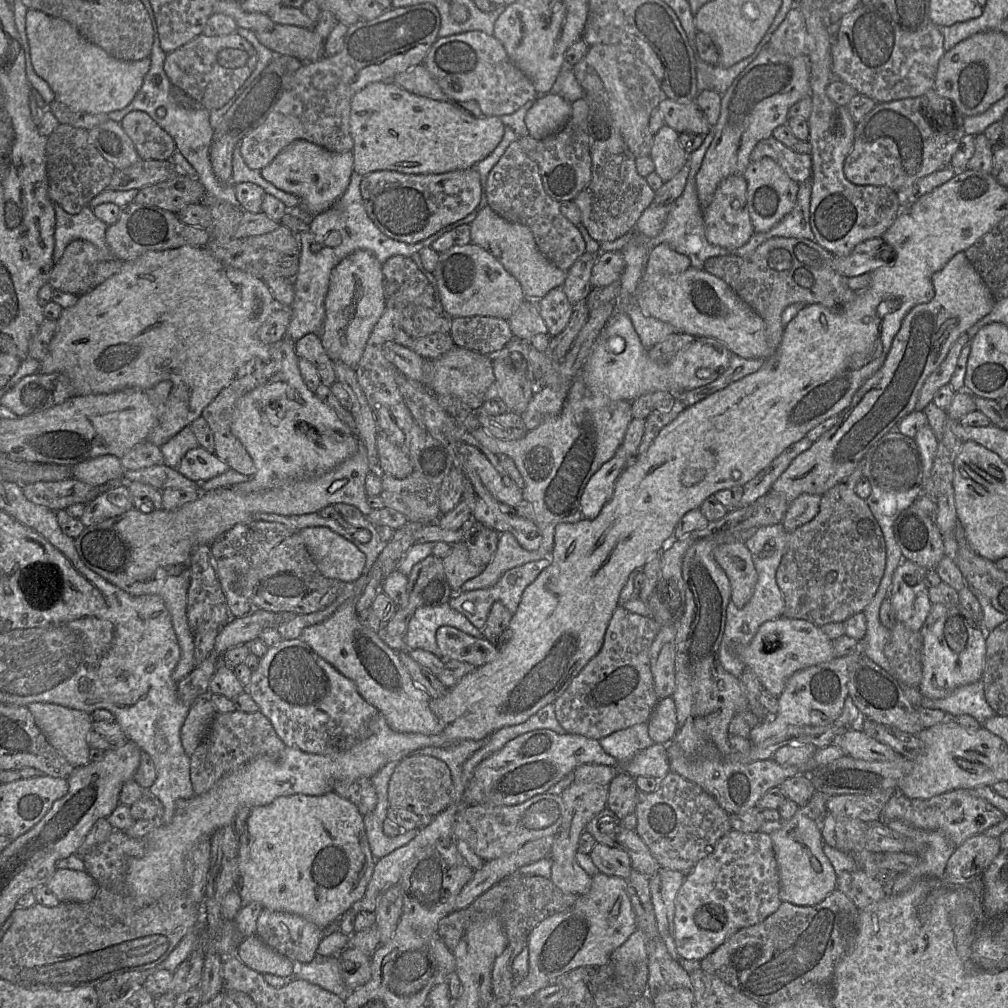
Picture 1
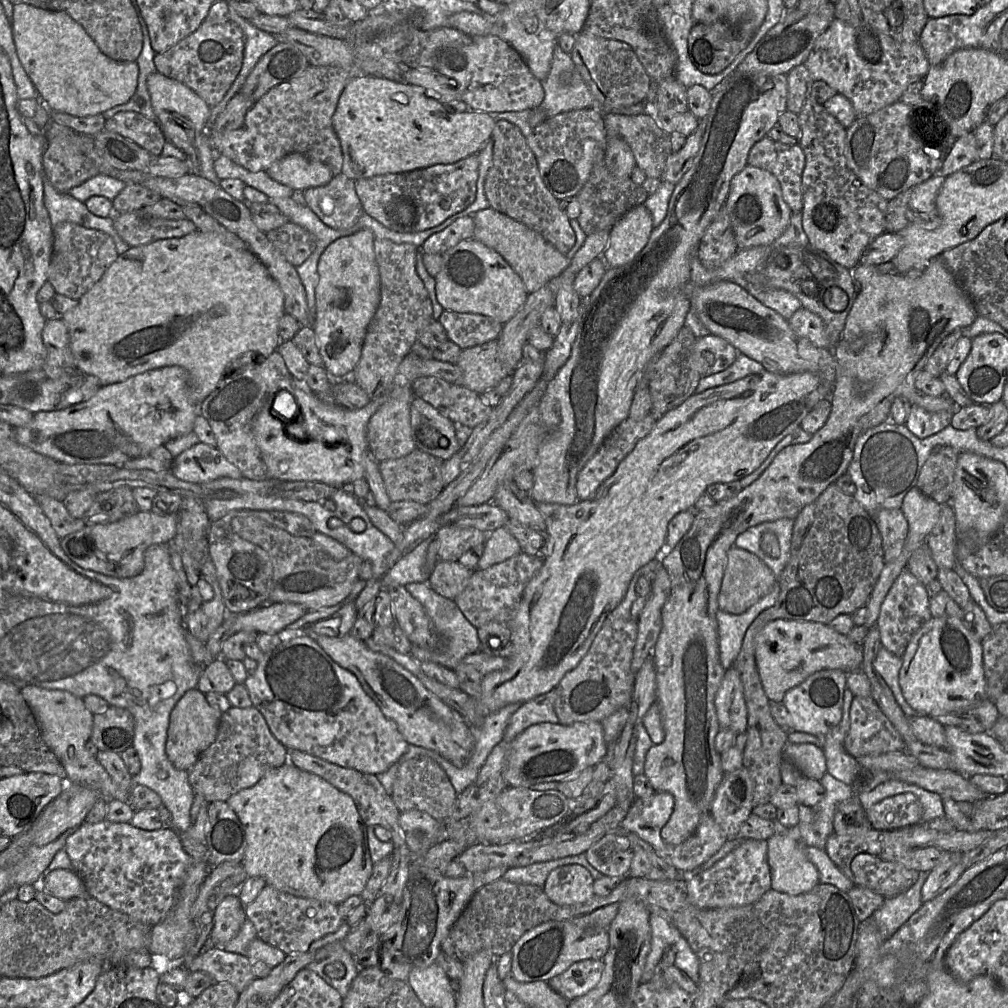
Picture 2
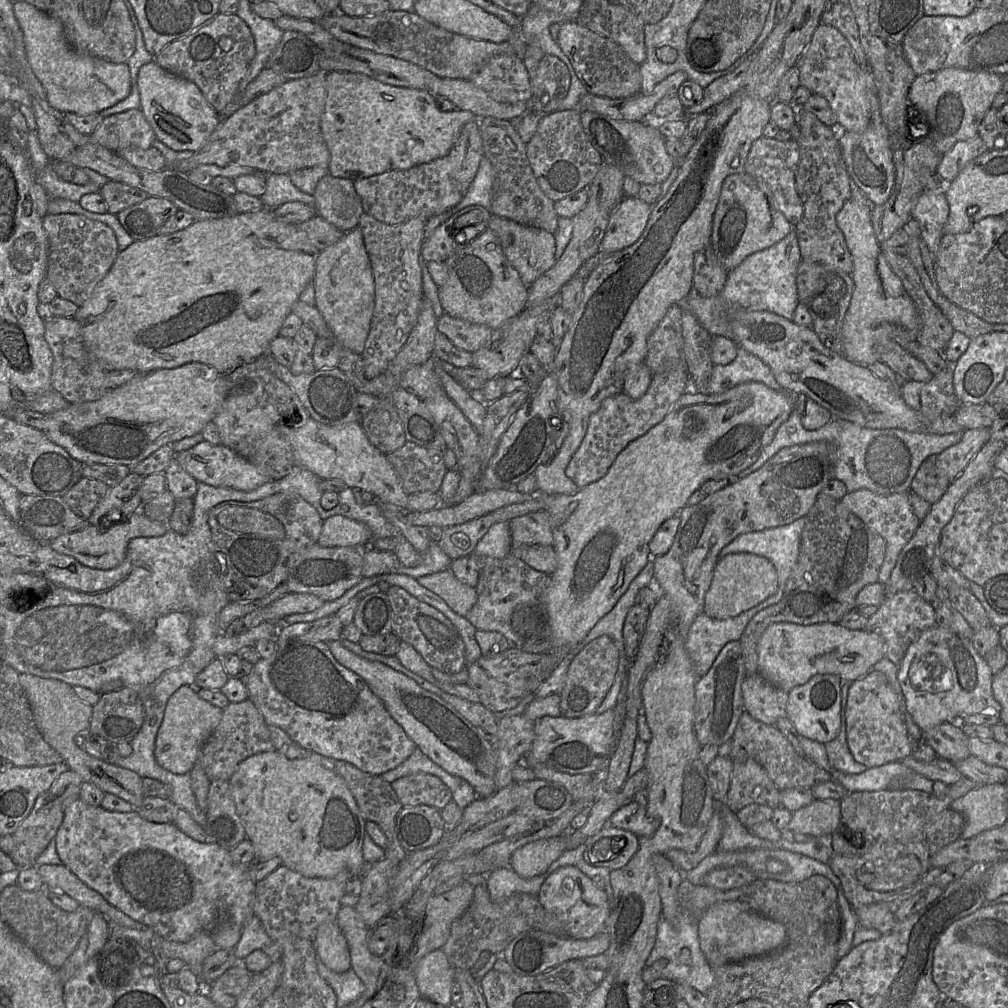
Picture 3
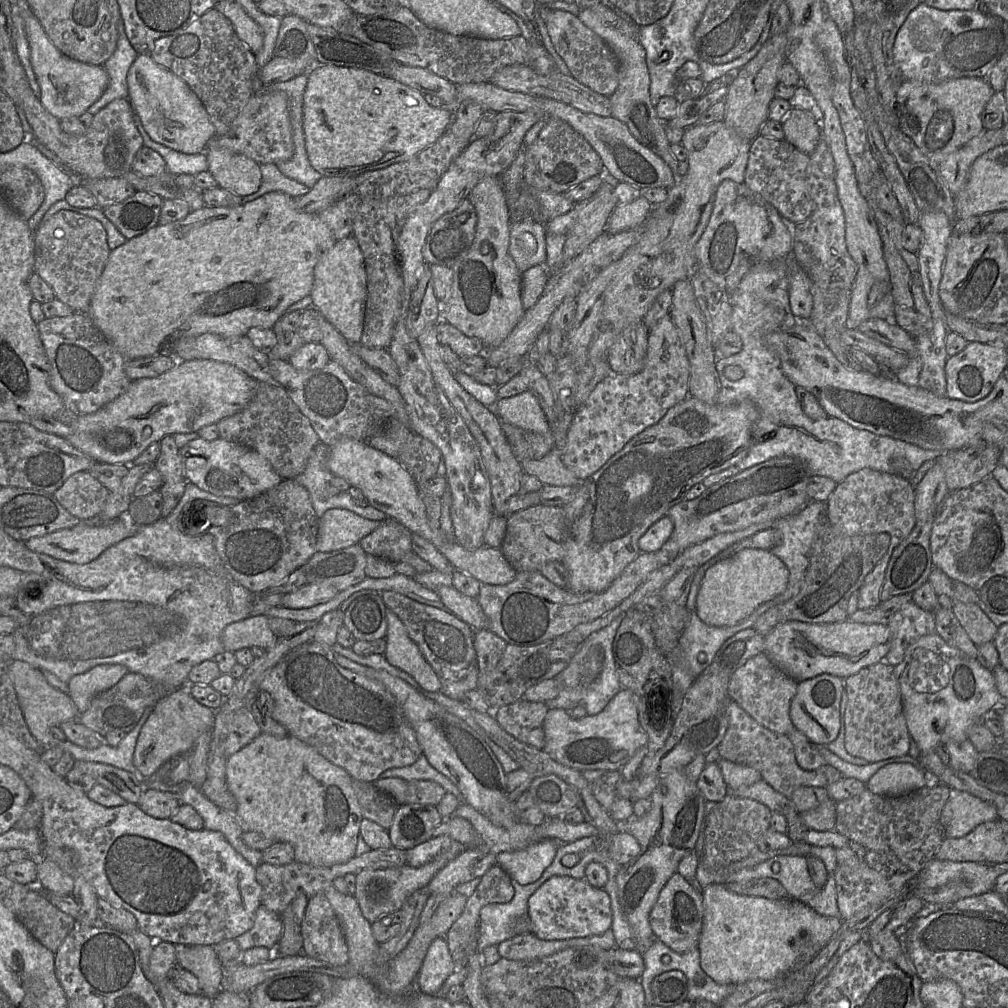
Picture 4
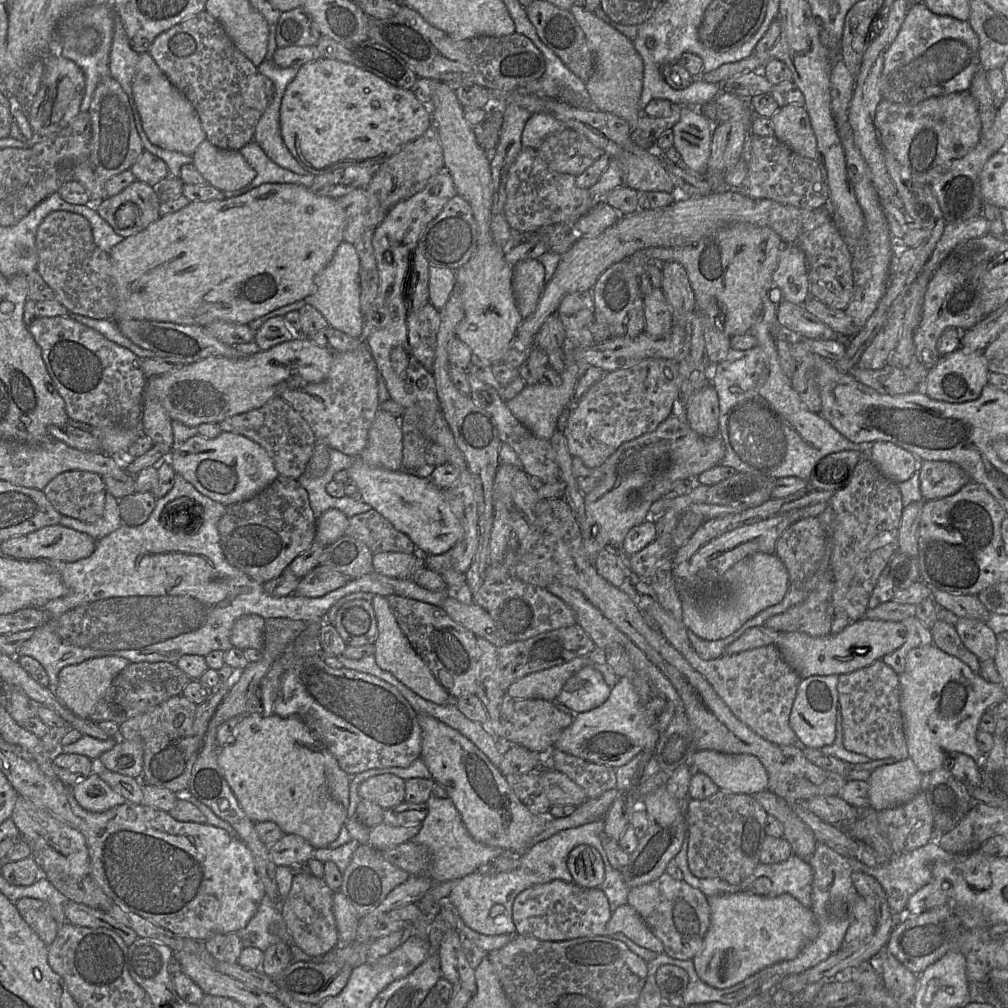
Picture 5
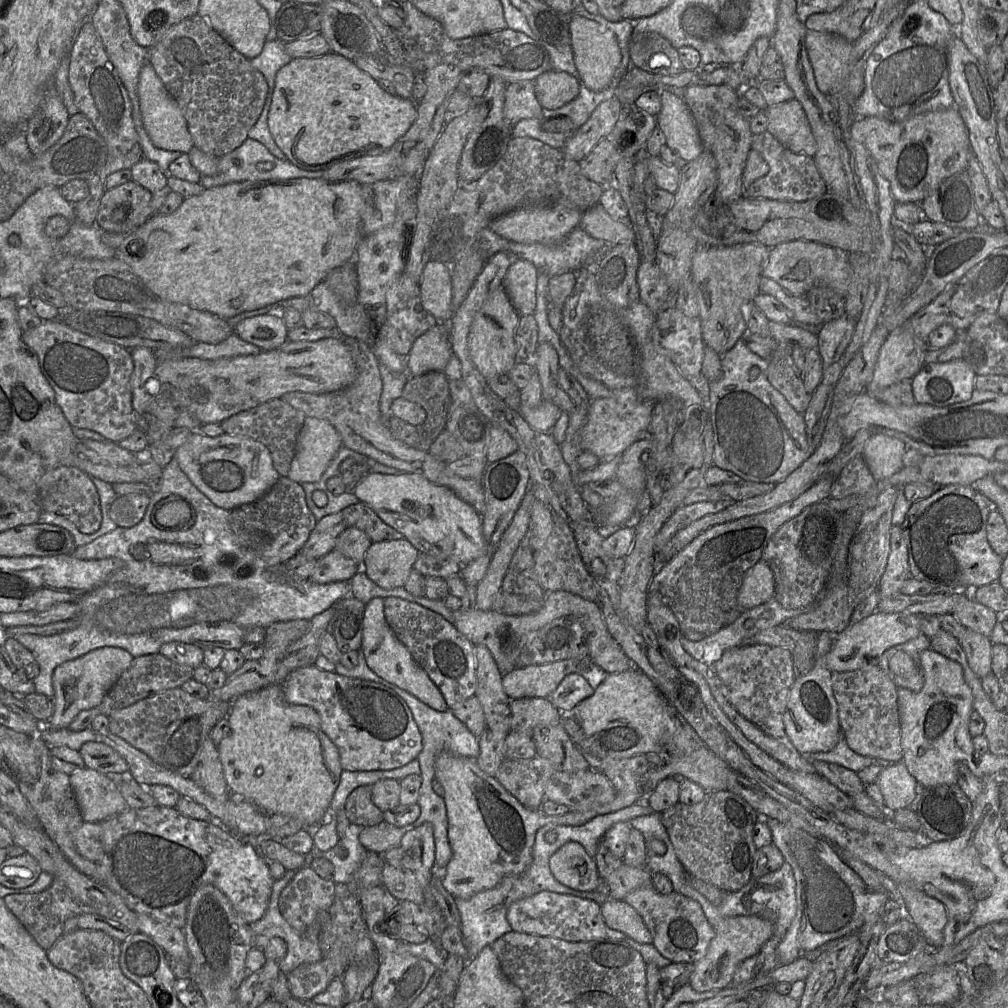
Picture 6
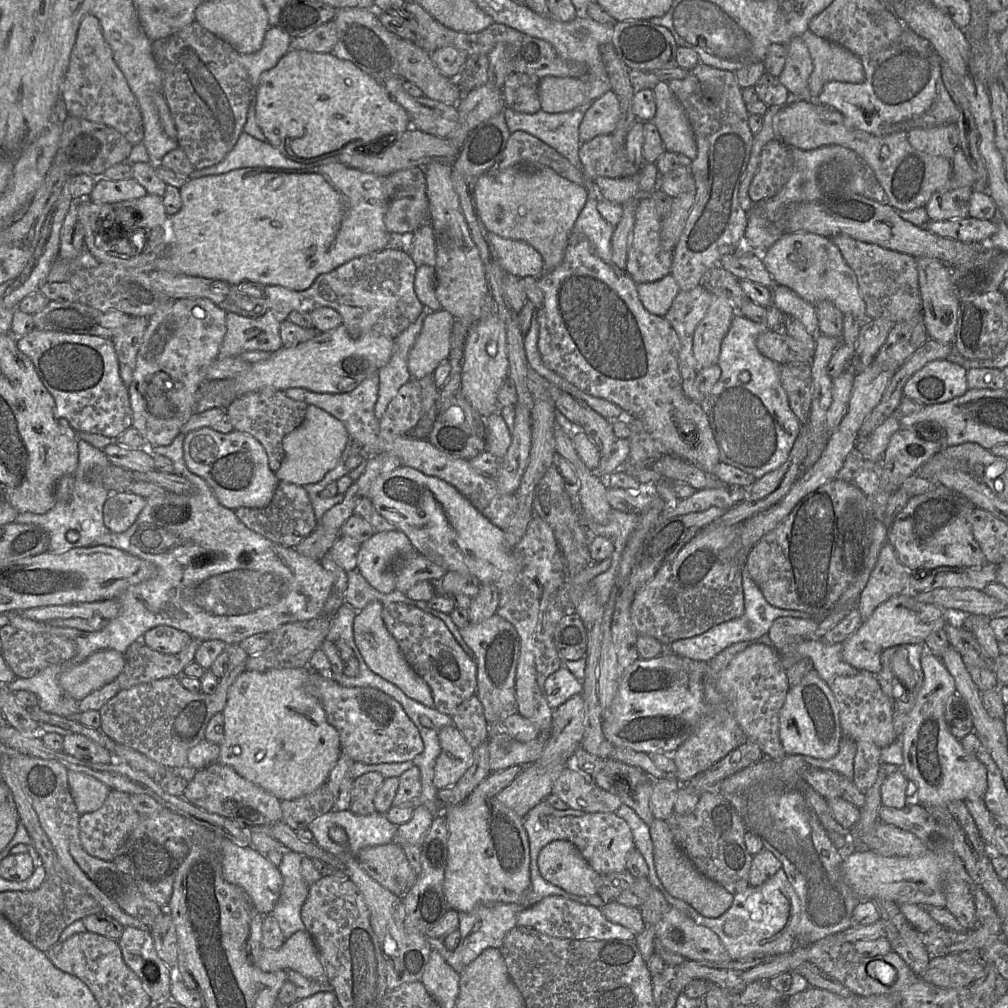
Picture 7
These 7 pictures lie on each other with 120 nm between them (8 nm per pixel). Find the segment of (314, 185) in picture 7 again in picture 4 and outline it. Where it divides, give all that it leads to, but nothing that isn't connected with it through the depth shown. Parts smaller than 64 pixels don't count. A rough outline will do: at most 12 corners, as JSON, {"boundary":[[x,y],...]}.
{"boundary":[[277,191],[111,250],[127,360],[273,329],[337,241]]}

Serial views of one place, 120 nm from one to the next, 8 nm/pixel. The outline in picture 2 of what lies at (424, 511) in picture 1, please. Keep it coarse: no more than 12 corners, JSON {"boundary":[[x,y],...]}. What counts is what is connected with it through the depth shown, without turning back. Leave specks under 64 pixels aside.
{"boundary":[[419,449],[379,463],[391,502],[428,505],[443,461]]}

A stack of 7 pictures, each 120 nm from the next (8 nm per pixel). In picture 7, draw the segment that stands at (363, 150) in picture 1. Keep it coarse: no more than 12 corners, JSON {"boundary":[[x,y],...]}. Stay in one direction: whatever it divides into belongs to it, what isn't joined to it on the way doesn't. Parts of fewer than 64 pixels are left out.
{"boundary":[[290,49],[261,74],[266,141],[306,166],[411,127],[378,80]]}

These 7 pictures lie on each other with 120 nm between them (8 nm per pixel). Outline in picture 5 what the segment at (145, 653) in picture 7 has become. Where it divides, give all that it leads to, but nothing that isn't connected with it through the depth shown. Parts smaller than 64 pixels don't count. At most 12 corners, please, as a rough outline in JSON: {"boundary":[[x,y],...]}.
{"boundary":[[169,662],[129,663],[89,720],[120,725],[191,681]]}

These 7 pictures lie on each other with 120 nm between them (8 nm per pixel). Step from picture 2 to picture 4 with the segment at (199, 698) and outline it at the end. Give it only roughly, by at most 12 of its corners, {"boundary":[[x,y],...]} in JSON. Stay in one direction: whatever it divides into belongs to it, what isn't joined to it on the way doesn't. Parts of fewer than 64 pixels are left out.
{"boundary":[[180,687],[141,728],[133,763],[142,780],[188,755],[215,711]]}

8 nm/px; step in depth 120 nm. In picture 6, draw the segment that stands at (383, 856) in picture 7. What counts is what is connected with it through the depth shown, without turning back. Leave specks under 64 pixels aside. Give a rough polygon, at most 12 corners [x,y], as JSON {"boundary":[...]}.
{"boundary":[[387,862],[383,886],[400,902],[425,903],[417,880]]}

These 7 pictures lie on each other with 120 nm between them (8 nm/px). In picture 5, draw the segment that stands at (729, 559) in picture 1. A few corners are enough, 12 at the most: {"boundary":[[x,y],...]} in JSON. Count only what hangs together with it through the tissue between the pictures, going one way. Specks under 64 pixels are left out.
{"boundary":[[774,553],[751,554],[721,582],[727,599],[699,607],[674,566],[681,620],[696,636],[736,632],[786,595],[789,574]]}

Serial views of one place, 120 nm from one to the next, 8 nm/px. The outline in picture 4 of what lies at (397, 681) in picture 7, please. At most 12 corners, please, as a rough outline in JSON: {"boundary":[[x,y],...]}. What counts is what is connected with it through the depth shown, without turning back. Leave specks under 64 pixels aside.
{"boundary":[[387,608],[384,657],[422,689],[441,682],[403,623]]}

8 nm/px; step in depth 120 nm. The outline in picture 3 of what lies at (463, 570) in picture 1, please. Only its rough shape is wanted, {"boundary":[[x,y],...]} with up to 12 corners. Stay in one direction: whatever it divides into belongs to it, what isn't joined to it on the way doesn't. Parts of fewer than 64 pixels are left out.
{"boundary":[[450,568],[417,581],[466,616],[476,588],[459,581]]}

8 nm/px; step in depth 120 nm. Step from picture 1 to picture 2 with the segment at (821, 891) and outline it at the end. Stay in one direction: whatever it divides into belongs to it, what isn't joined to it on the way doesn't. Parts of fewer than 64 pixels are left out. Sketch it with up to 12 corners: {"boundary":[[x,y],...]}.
{"boundary":[[797,825],[767,843],[772,889],[799,895],[820,882]]}

